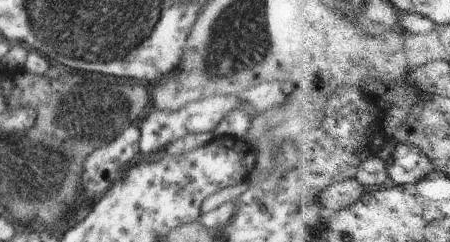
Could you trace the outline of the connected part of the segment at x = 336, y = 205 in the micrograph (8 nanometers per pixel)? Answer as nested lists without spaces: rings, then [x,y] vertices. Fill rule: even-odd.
[[[353,178],[342,183],[336,183],[326,189],[320,197],[322,205],[329,214],[344,211],[361,201],[366,195],[366,187],[357,179]]]

